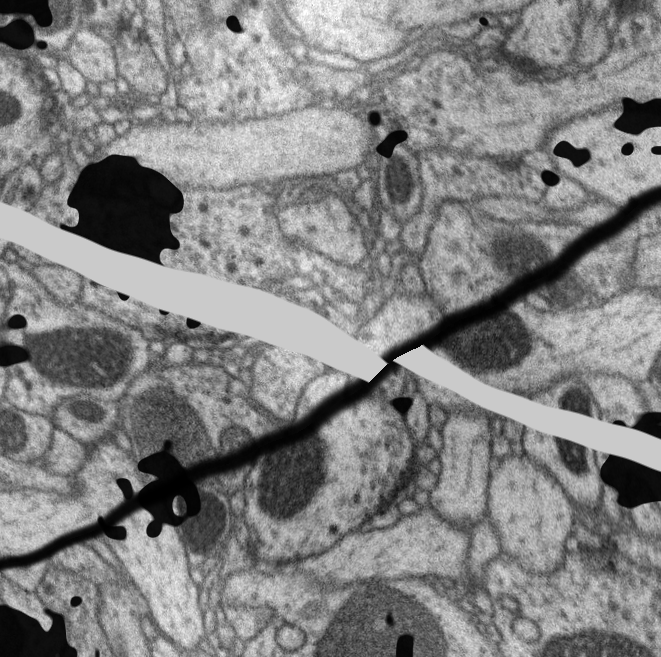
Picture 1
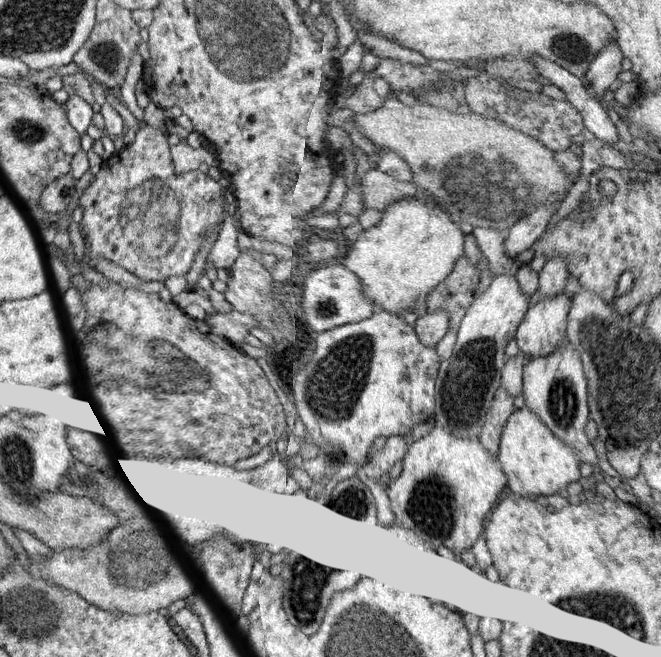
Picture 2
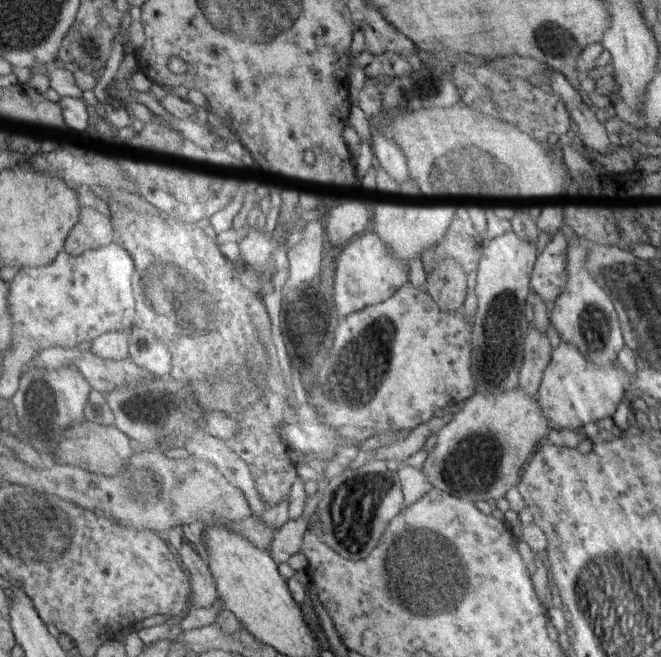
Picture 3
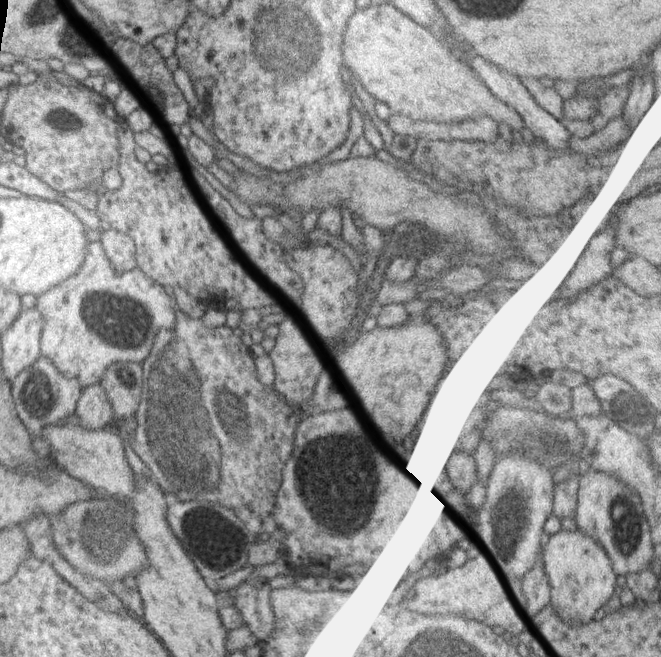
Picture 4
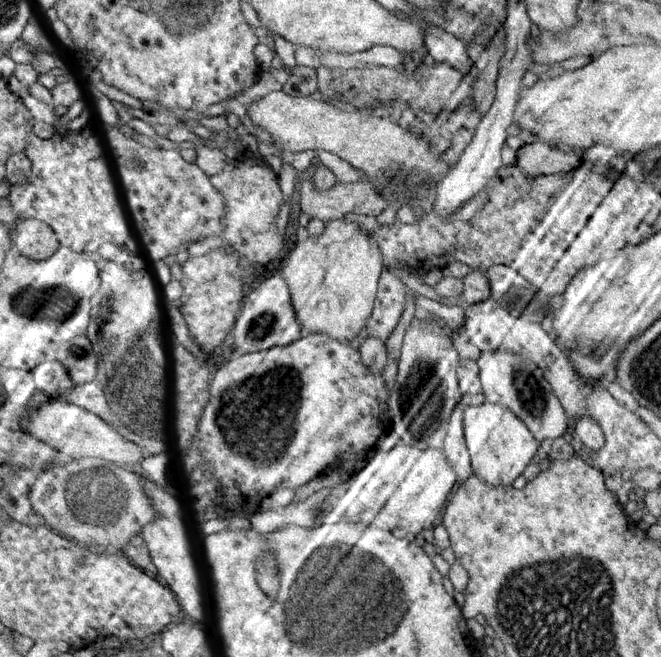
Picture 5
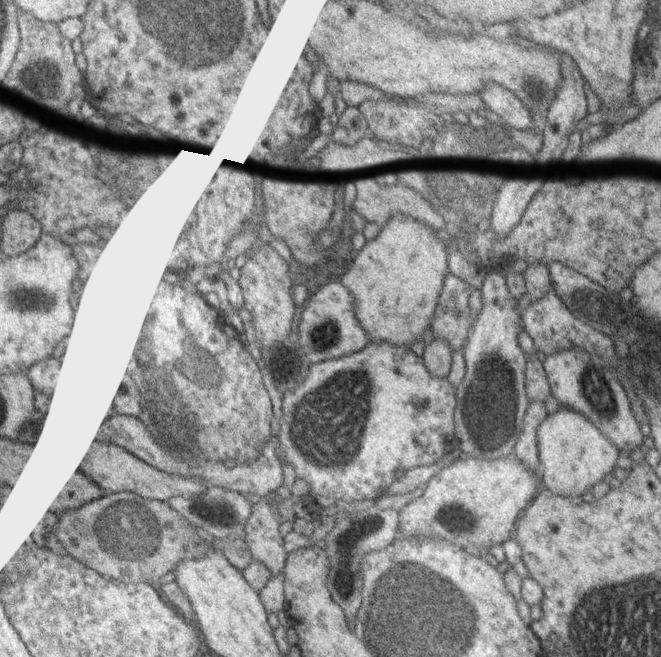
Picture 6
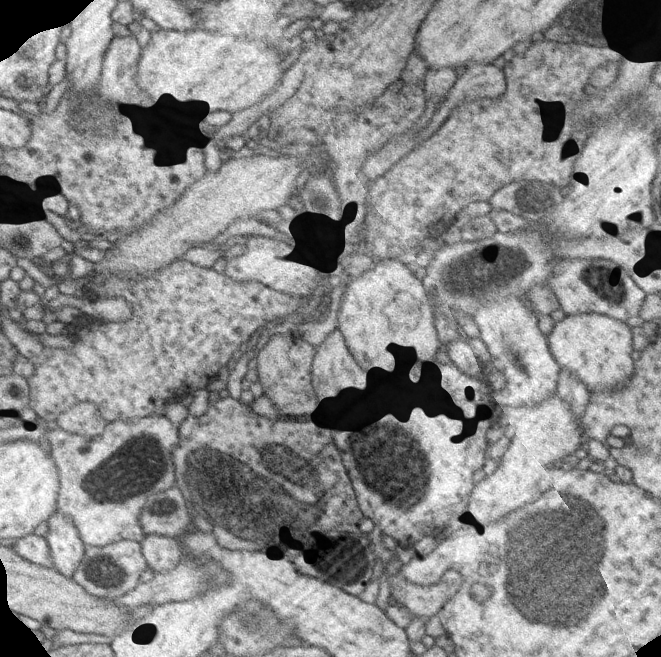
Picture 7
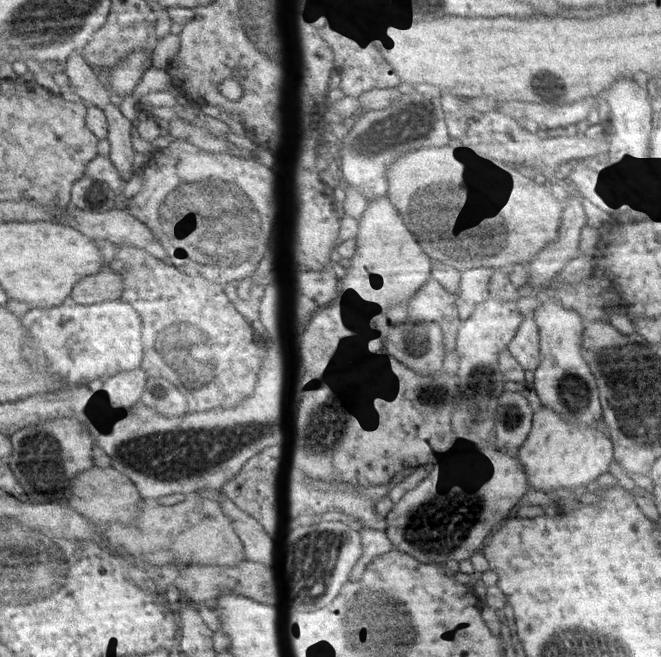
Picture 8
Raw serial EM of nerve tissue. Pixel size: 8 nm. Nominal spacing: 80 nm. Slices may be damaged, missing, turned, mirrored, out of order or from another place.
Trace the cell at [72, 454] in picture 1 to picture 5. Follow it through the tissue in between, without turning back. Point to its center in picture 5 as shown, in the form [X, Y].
[51, 377]

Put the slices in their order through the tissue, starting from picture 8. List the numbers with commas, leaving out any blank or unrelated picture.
8, 3, 2, 6, 5, 4, 7, 1

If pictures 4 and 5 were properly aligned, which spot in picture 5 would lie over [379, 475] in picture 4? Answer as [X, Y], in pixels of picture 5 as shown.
[294, 416]

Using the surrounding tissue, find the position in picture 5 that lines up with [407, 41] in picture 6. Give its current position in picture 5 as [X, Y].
[363, 4]

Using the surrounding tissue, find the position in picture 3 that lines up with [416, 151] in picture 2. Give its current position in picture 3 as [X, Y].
[411, 151]

